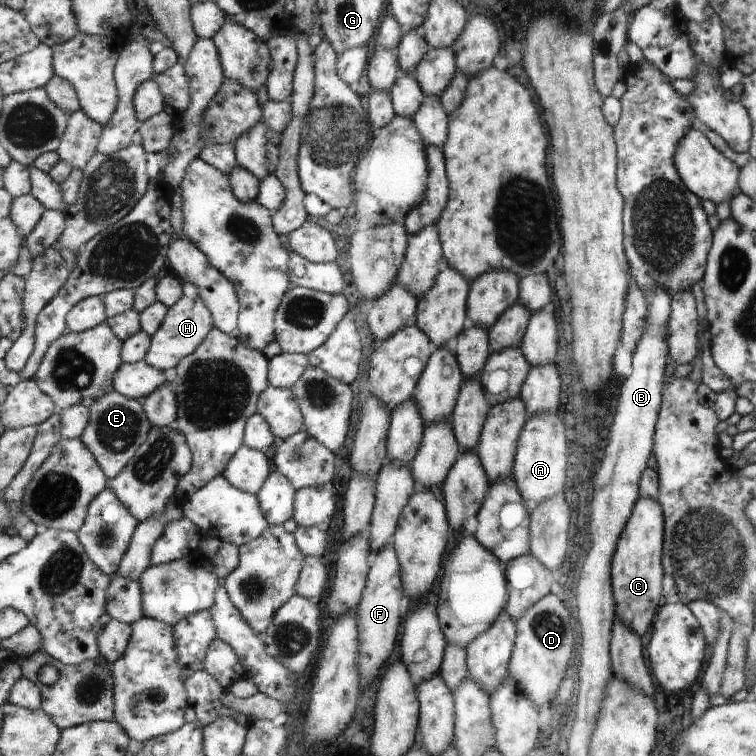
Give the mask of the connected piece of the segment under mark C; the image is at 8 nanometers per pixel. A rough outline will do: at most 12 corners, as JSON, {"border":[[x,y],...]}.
{"border":[[639,498],[611,575],[640,638],[662,598],[664,513]]}

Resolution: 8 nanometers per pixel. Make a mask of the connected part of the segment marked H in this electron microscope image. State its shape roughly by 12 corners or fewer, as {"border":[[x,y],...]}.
{"border":[[184,278],[183,298],[153,337],[148,363],[174,369],[216,327],[201,289]]}

